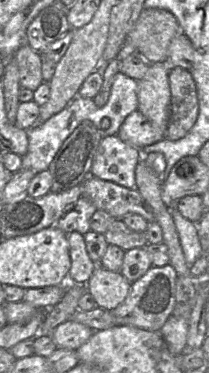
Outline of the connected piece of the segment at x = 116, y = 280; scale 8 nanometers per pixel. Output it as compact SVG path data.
M97 265L85 286L96 301L96 307L111 311L125 300L131 285L120 271L113 272Z

